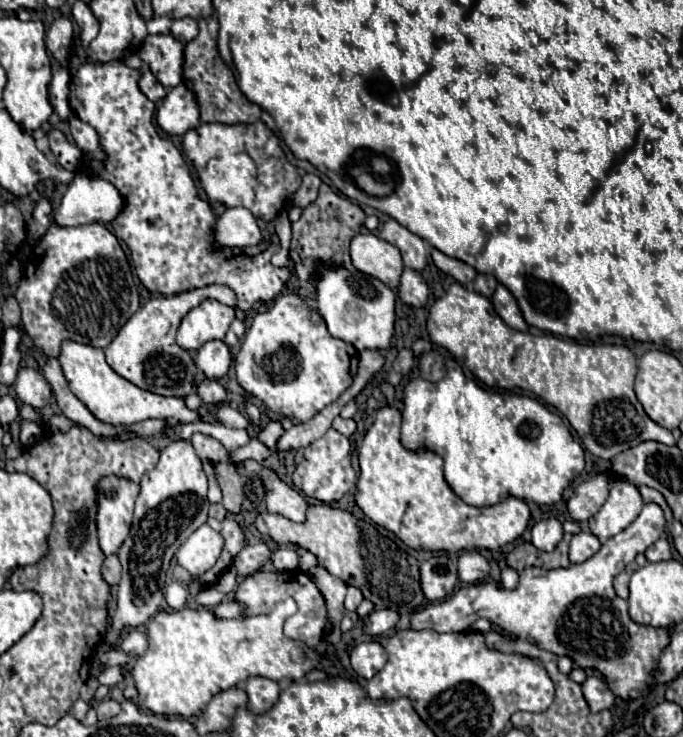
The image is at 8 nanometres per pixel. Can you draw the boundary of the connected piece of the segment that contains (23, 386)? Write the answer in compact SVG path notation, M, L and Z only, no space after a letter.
M29 367L19 369L13 389L15 389L15 397L21 399L21 403L27 403L35 409L43 409L51 399L51 385L37 369L29 369Z

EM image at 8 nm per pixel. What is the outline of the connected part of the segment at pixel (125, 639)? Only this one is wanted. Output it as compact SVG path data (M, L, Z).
M133 629L121 637L121 641L117 643L117 649L121 649L123 653L127 653L131 657L141 657L147 651L147 637L145 637L145 633Z

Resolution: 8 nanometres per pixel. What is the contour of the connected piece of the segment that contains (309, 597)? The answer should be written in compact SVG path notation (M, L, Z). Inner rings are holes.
M295 569L291 573L279 573L279 571L257 571L249 577L245 577L239 583L239 589L235 593L235 599L247 605L247 615L261 615L261 613L271 613L273 607L279 601L285 601L287 597L293 597L297 601L297 613L293 617L289 617L285 621L285 633L287 637L295 639L295 641L303 641L309 647L315 647L317 643L323 641L323 631L325 631L325 623L327 623L327 609L325 609L325 599L319 591L319 587L313 583L313 579L301 571Z

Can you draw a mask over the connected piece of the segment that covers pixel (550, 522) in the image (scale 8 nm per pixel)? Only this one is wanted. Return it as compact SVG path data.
M545 519L531 527L531 543L541 551L555 549L561 537L563 537L563 527L557 519Z

